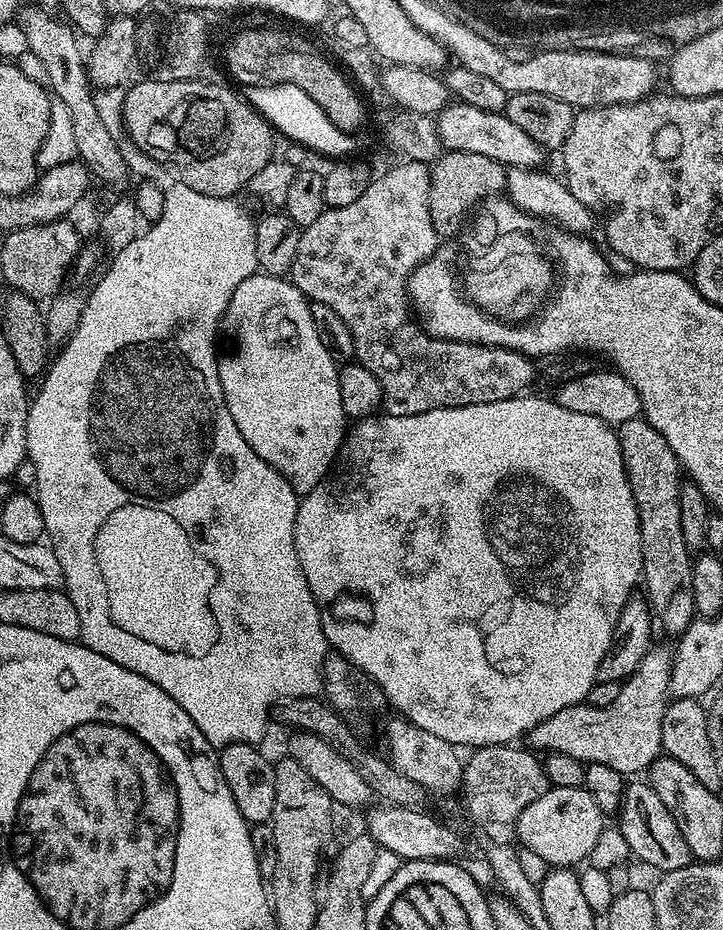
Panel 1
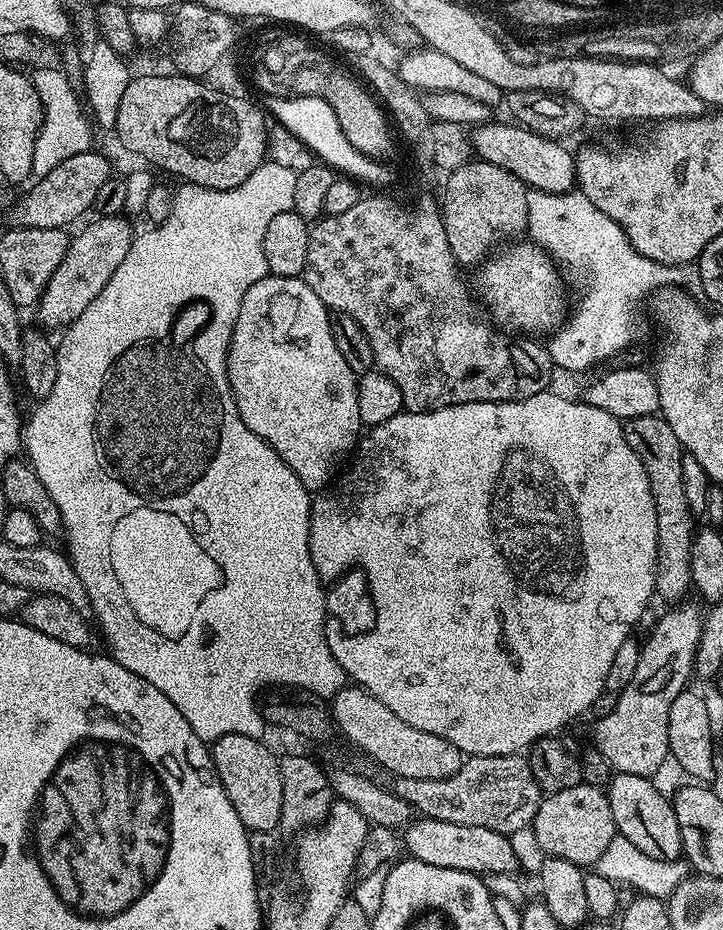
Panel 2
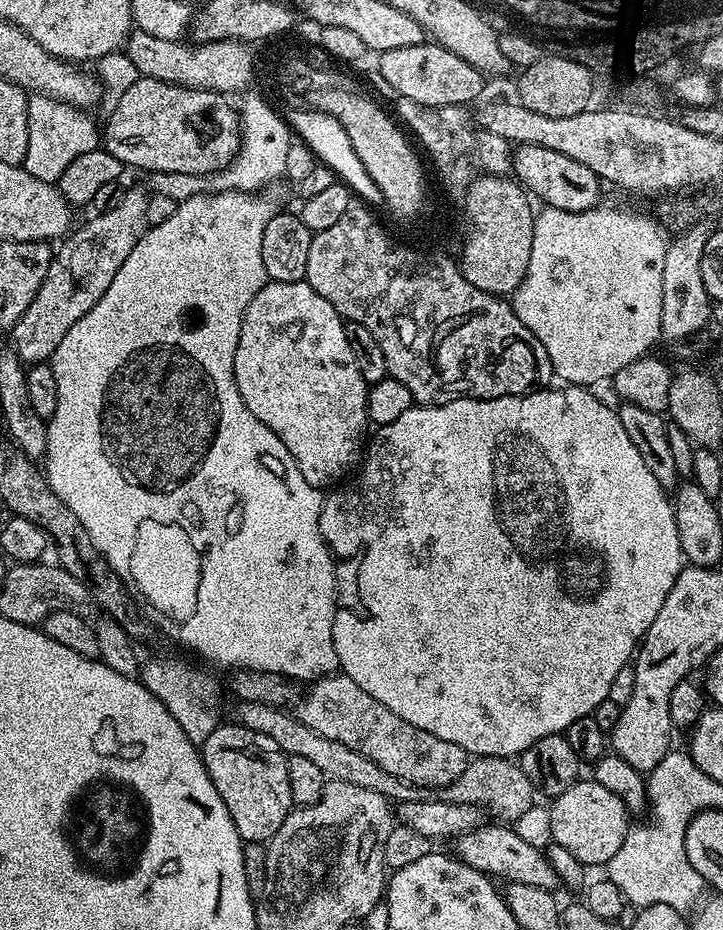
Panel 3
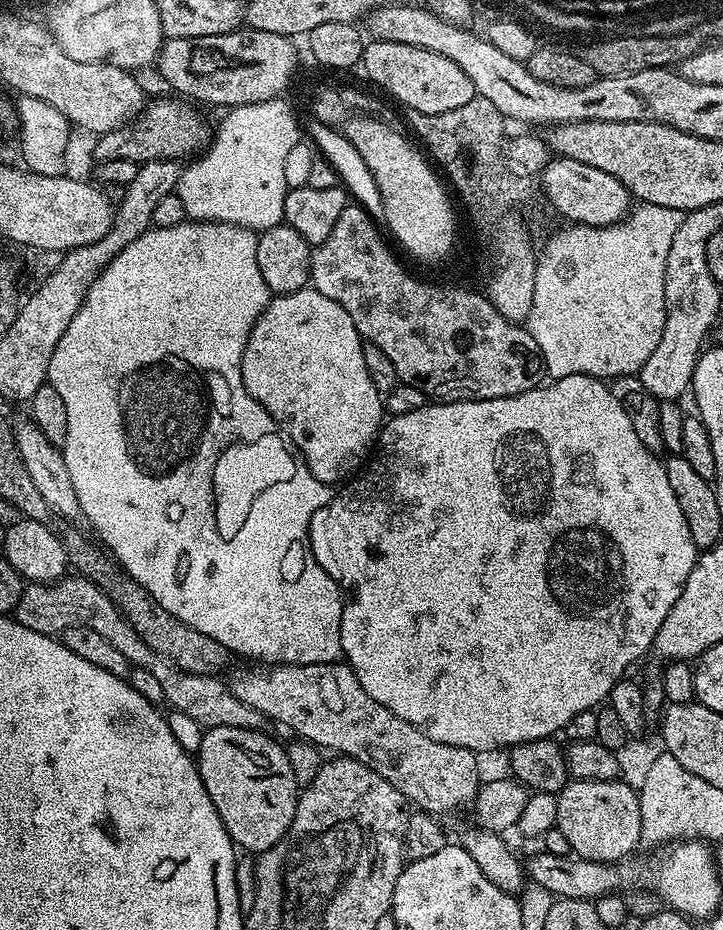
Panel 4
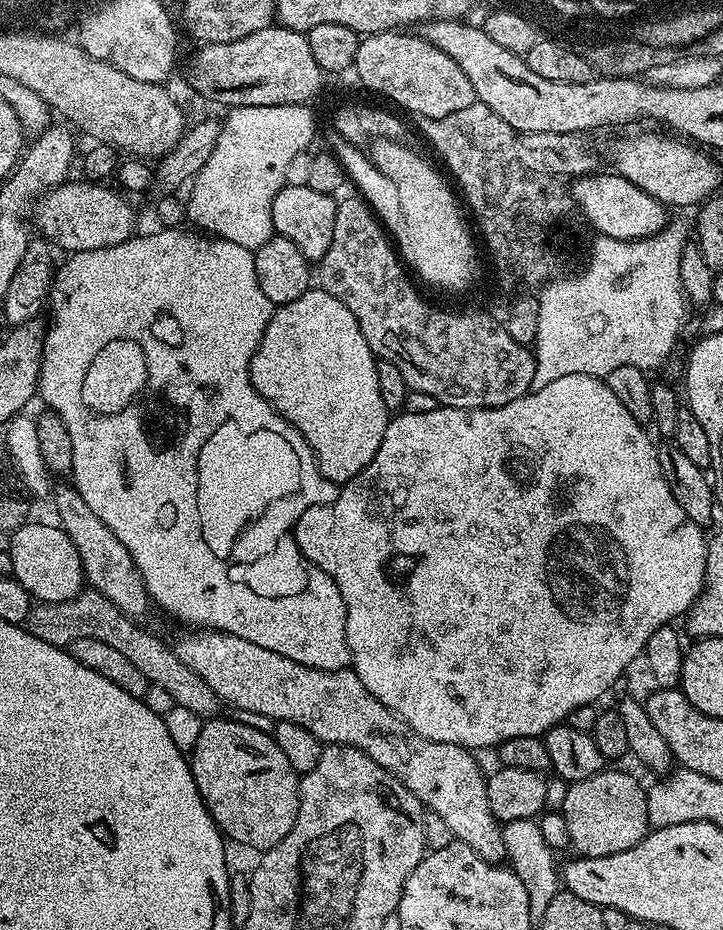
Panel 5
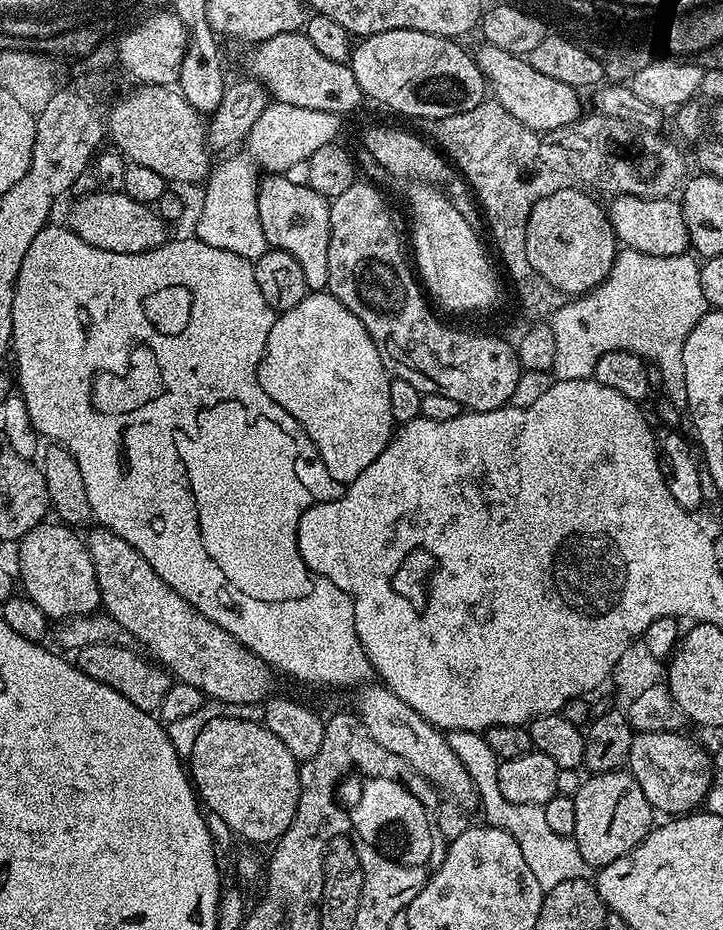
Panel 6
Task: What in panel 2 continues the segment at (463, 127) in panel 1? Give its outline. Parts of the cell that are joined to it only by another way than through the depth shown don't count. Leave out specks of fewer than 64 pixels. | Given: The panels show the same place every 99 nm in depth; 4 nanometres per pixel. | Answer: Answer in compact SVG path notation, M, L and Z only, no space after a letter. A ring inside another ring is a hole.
M509 122L510 124L496 123L478 124L471 129L471 146L479 159L490 162L494 166L502 166L502 170L510 170L510 174L514 174L522 183L527 184L529 189L538 192L573 191L576 184L576 157L571 151L568 153L563 148L565 145L561 141L540 137L517 122Z

